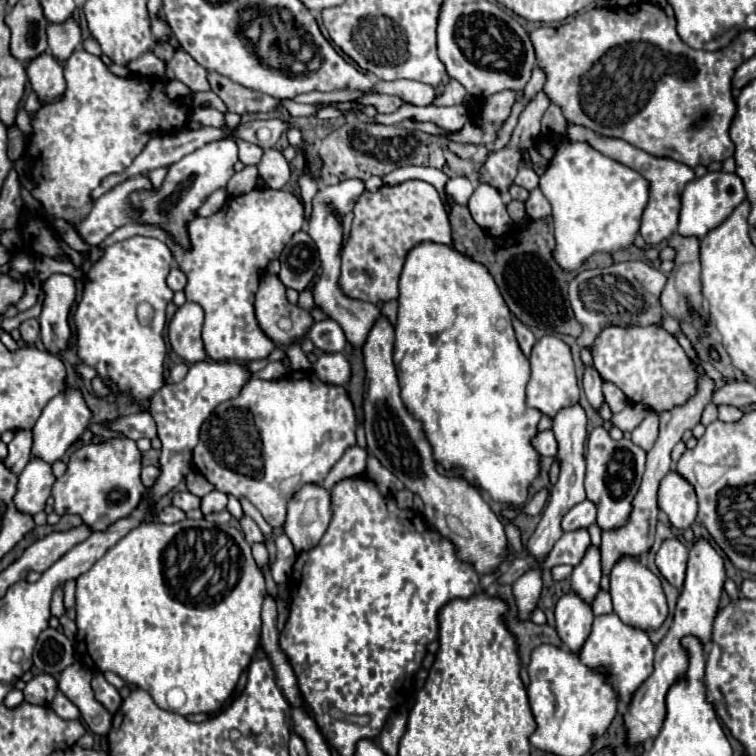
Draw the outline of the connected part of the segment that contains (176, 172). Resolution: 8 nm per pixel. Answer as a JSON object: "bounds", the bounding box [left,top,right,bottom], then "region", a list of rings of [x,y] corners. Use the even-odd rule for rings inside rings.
{"bounds":[131,138,237,248],"region":[[[231,138],[215,140],[205,144],[203,148],[187,154],[179,162],[175,162],[159,192],[151,190],[145,194],[131,194],[131,202],[135,210],[141,210],[139,222],[157,222],[165,228],[167,236],[173,240],[181,242],[181,246],[189,248],[189,238],[187,238],[187,222],[193,218],[193,212],[207,200],[207,196],[219,188],[225,188],[229,178],[235,174],[235,162],[237,162],[237,144]]]}

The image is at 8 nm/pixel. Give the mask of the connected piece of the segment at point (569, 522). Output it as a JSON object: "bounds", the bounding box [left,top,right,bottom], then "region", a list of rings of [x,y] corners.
{"bounds":[561,500,597,532],"region":[[[583,500],[565,514],[561,528],[565,532],[577,530],[577,528],[589,528],[595,522],[595,518],[597,518],[597,506],[589,500]]]}

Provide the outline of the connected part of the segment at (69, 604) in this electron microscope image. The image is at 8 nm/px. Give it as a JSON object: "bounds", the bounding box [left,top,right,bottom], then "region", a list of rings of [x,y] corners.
{"bounds":[63,580,75,614],"region":[[[67,580],[63,584],[63,590],[65,590],[65,610],[69,614],[75,608],[75,580]]]}

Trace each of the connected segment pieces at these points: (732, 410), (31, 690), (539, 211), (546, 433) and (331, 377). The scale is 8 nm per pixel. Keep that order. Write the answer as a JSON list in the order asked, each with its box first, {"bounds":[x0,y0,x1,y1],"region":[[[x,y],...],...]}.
[{"bounds":[719,406,743,422],"region":[[[719,406],[719,420],[721,422],[739,422],[743,418],[743,412],[735,406]]]},{"bounds":[23,674,57,706],"region":[[[37,674],[31,682],[27,682],[23,696],[25,696],[25,702],[29,702],[29,704],[49,706],[55,696],[55,690],[57,690],[57,682],[53,676]]]},{"bounds":[525,188,551,220],"region":[[[539,188],[531,190],[531,196],[529,196],[529,200],[525,202],[525,206],[527,206],[527,216],[529,216],[531,220],[545,218],[545,216],[551,214],[551,204],[549,204],[549,200],[541,194]]]},{"bounds":[531,430,557,456],"region":[[[543,430],[543,432],[537,432],[531,440],[533,448],[539,452],[539,456],[555,456],[557,454],[557,442],[555,442],[555,436],[551,430]]]},{"bounds":[313,352,351,384],"region":[[[341,352],[321,354],[313,364],[313,372],[317,374],[317,378],[321,378],[321,382],[327,384],[347,384],[351,376],[349,362]]]}]

